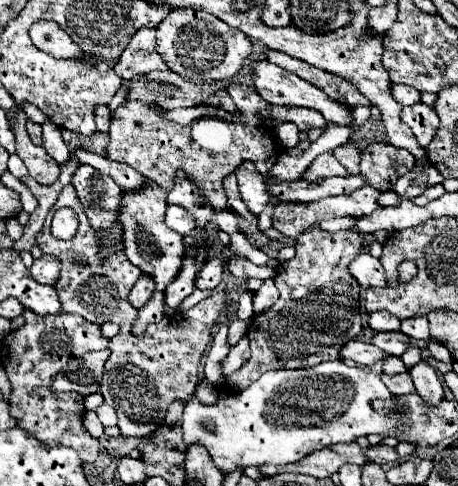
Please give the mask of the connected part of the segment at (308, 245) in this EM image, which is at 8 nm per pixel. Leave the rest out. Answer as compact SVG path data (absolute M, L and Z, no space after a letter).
M313 227L299 235L295 257L279 265L275 283L279 289L277 303L253 317L247 337L251 341L251 357L247 363L229 375L237 389L247 389L265 371L273 369L303 369L339 357L339 349L361 333L359 313L359 283L351 279L347 267L367 245L365 235L357 229L329 233Z

